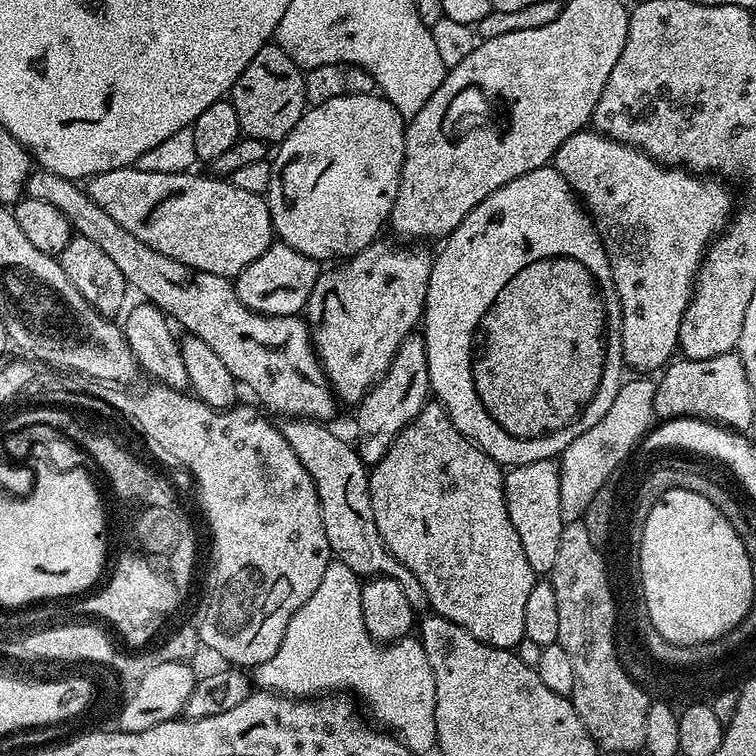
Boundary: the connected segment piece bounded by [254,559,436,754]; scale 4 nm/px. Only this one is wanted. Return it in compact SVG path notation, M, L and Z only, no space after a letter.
M333 559L326 566L326 574L322 574L318 590L314 590L314 594L310 594L307 602L290 618L282 646L278 646L274 658L256 665L254 684L257 689L293 698L312 698L317 694L336 694L341 690L357 697L360 695L365 706L372 708L371 719L387 731L398 734L413 754L420 754L436 744L436 687L434 670L430 666L430 658L426 658L426 650L416 638L395 640L393 644L386 645L370 638L366 622L362 622L358 577L341 560Z

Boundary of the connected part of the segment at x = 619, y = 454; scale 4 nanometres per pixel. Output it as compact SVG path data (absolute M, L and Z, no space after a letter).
M646 376L632 379L621 383L613 405L602 420L580 434L560 455L559 520L563 525L572 524L577 519L579 508L592 502L602 484L615 469L626 462L625 459L635 444L637 447L641 436L653 427L656 418L653 402L657 383Z

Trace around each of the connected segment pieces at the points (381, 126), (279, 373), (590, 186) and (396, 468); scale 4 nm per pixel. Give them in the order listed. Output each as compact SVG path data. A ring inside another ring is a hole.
M369 94L367 96L343 96L342 98L330 98L330 102L313 104L298 118L294 130L286 134L284 140L279 141L277 150L271 157L272 173L270 174L270 186L266 193L270 218L272 219L272 231L283 243L289 244L294 250L314 258L317 262L340 262L352 256L355 252L361 252L367 244L373 243L380 232L380 227L389 223L392 215L392 207L398 198L398 186L402 174L402 162L404 161L404 129L406 121L398 114L398 110L383 95Z
M32 170L28 174L26 196L30 200L50 202L50 206L57 208L72 225L75 235L90 238L90 242L95 242L118 265L118 270L122 270L124 280L133 291L138 290L145 301L153 304L176 324L178 322L184 326L189 335L202 338L214 350L214 354L222 359L230 374L243 387L250 388L259 402L269 409L266 409L269 413L280 414L282 418L331 421L338 400L315 356L307 323L301 317L266 316L254 312L238 298L236 287L229 277L194 270L174 258L166 258L166 254L150 250L150 246L146 246L146 242L138 242L130 230L122 230L122 226L118 226L118 222L114 222L114 218L110 218L110 214L106 214L106 210L102 210L102 206L98 206L98 202L94 202L94 198L90 198L75 180L67 180L53 172Z
M595 130L574 133L557 150L554 166L582 201L604 244L620 299L620 329L625 365L636 374L652 374L673 359L679 342L679 327L686 306L692 301L696 273L709 244L724 231L733 215L729 185L705 178L679 166L659 164L630 144L611 140Z
M429 402L411 422L403 428L394 438L394 442L386 450L386 454L377 464L371 465L368 478L368 493L374 510L374 522L378 526L378 534L382 542L414 574L419 591L428 595L432 603L431 611L438 616L444 616L450 622L462 626L474 638L486 642L495 648L515 649L521 639L525 637L523 623L525 621L526 600L531 588L538 581L537 573L532 571L530 562L526 562L526 554L522 551L522 538L518 538L518 530L514 530L514 522L510 522L510 514L506 510L506 498L504 497L504 472L501 465L491 460L474 441L468 440L454 426L454 422L448 417L447 410L438 402Z

